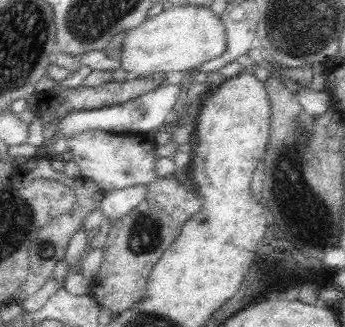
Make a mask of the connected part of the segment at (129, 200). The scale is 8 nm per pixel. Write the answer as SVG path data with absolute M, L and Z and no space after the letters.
M135 185L121 190L104 191L100 211L103 219L115 222L127 216L147 194L147 185Z

